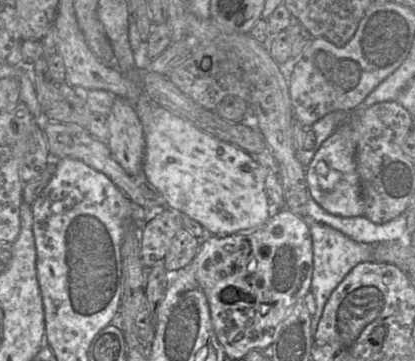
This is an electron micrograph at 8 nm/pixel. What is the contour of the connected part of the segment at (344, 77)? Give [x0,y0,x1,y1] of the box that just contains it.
[315,51,361,91]

